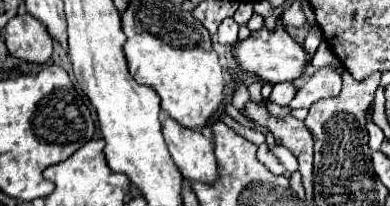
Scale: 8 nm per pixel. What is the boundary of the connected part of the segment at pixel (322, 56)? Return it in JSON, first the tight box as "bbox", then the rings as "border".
{"bbox":[310,41,345,75],"border":[[[326,41],[321,42],[310,64],[316,69],[334,66],[340,75],[345,69]]]}

